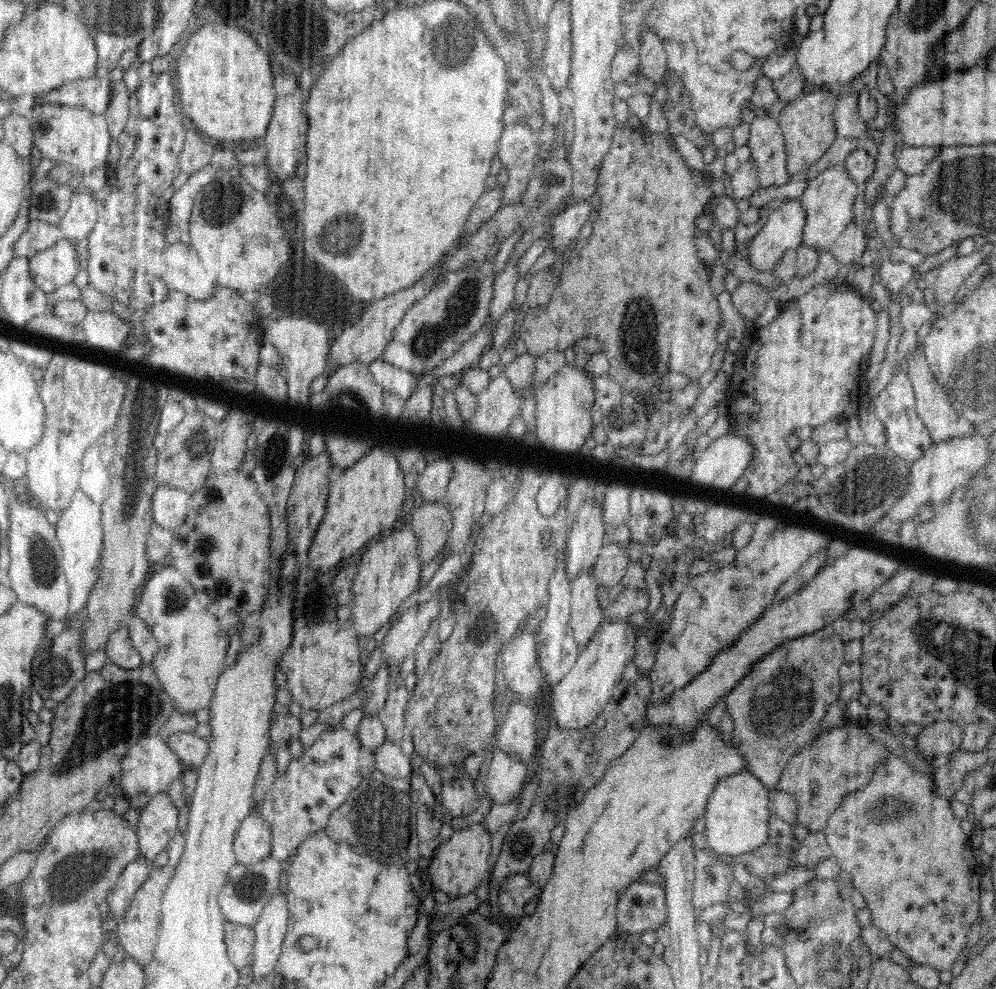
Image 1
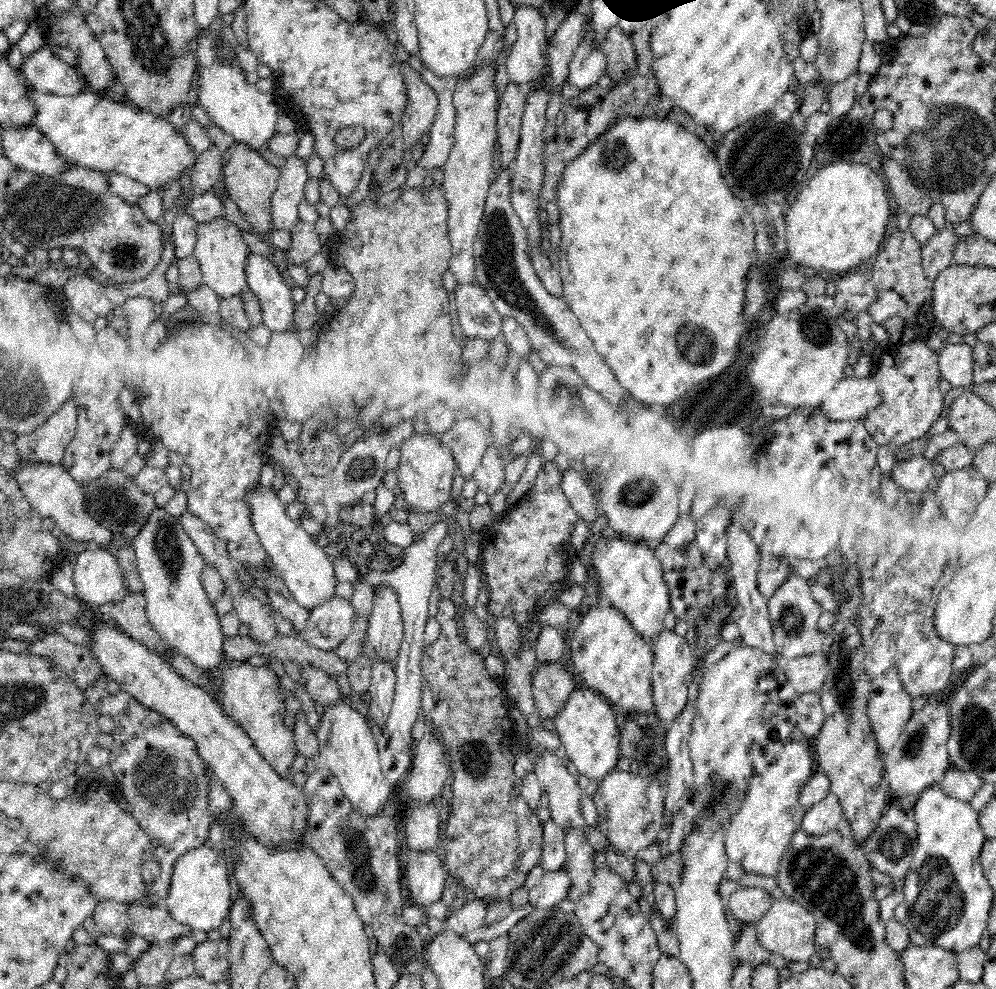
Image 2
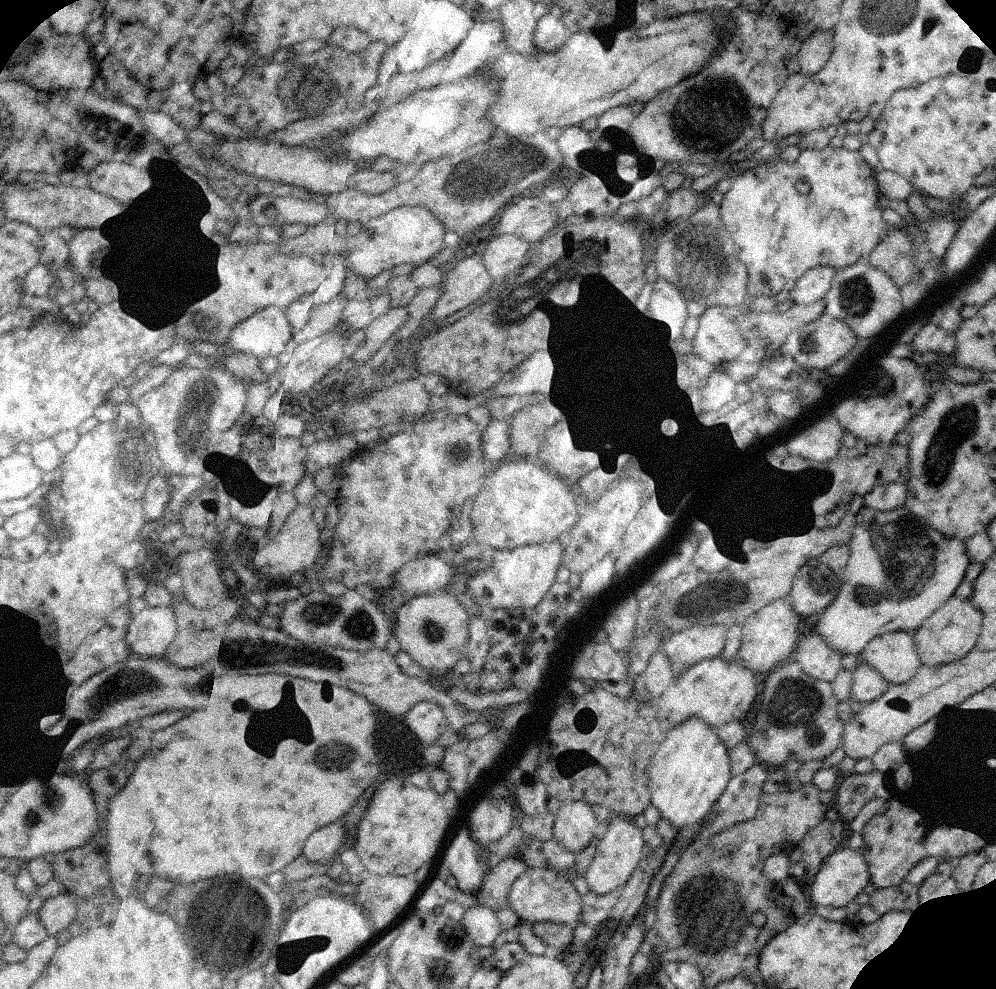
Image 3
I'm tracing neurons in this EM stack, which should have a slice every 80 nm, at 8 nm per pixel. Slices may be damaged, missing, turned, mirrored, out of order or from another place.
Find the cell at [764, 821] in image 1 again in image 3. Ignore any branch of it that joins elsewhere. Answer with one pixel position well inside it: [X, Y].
[429, 29]

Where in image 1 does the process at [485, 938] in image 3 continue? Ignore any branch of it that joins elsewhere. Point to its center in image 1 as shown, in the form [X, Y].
[81, 216]

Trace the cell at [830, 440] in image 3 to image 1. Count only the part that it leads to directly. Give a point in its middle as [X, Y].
[150, 768]

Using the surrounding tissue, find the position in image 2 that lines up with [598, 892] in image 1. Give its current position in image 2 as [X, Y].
[319, 986]

